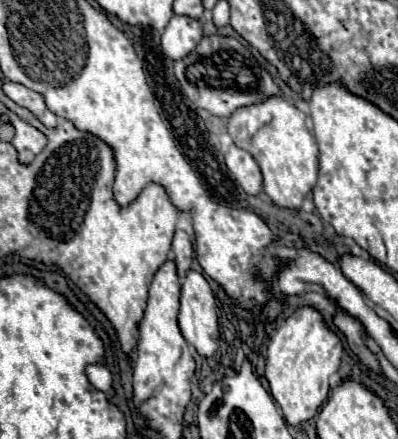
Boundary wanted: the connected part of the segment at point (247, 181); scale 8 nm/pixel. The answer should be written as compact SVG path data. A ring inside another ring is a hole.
M233 145L225 155L225 163L229 171L235 175L235 179L239 181L239 185L249 195L255 195L255 197L263 195L263 175L259 171L259 165L247 151Z

